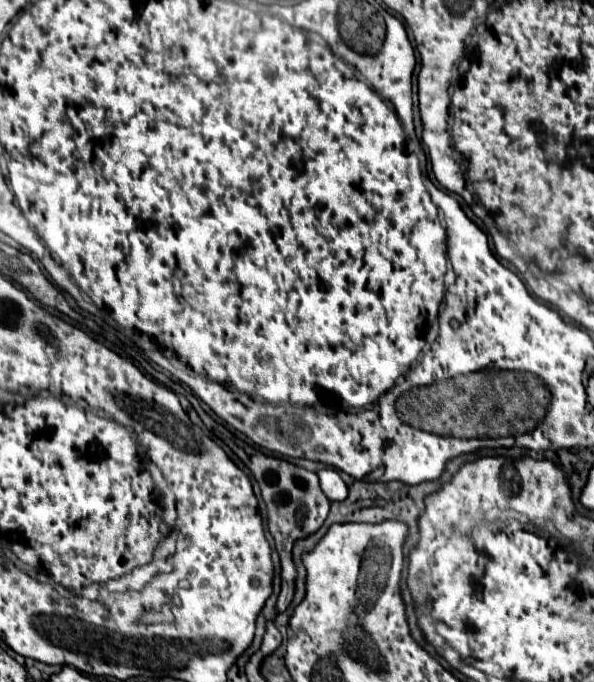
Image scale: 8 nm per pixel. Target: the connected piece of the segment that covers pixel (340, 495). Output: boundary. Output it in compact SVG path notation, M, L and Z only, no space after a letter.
M325 468L319 472L319 480L321 480L321 490L329 500L345 500L347 498L347 486L345 486L343 478L339 476L339 472Z

